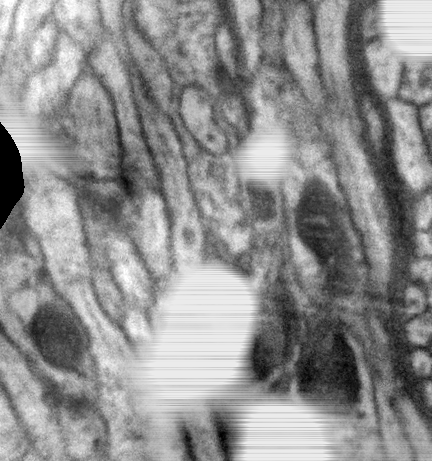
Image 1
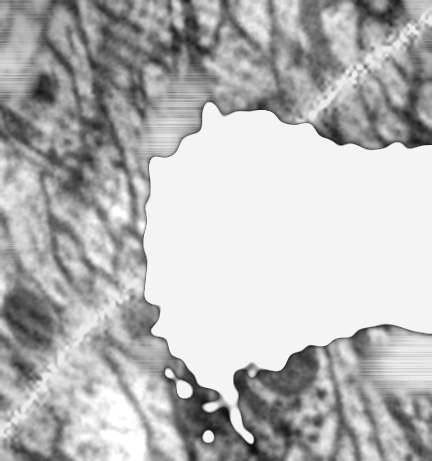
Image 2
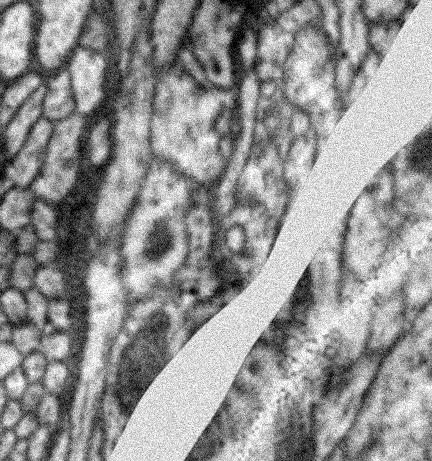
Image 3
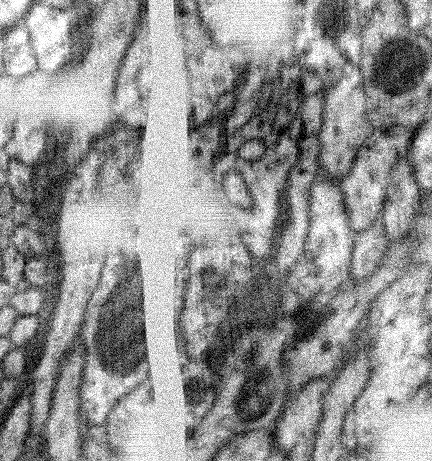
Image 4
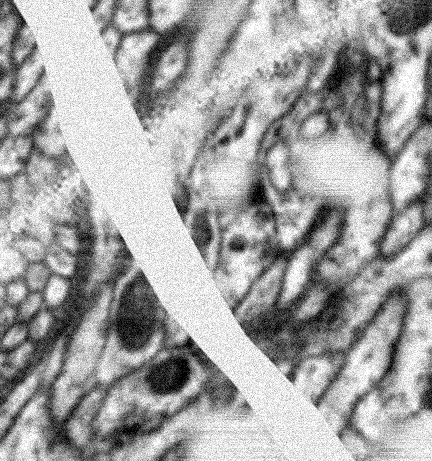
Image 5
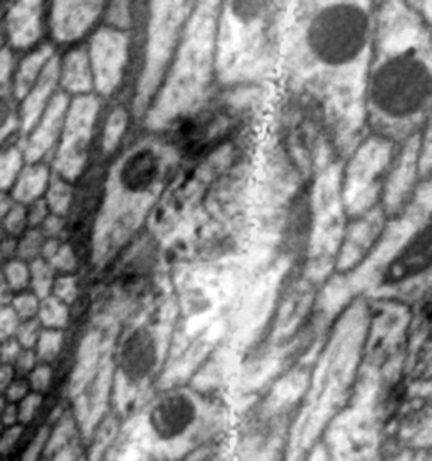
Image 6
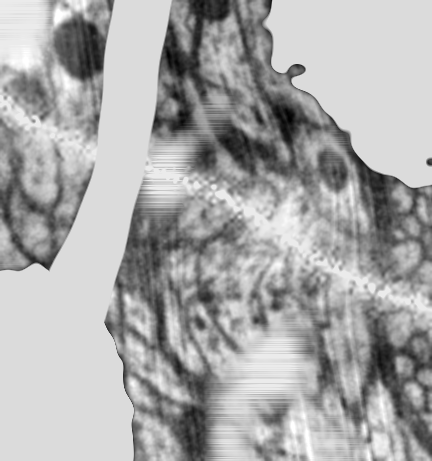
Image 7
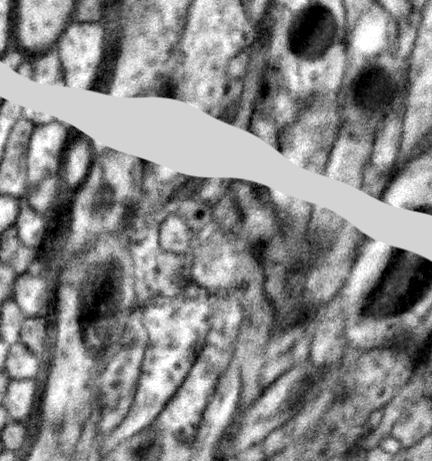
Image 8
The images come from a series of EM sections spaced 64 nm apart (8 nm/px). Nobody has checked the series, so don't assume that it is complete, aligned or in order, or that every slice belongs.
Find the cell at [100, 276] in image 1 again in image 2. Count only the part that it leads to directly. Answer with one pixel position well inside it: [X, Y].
[68, 254]

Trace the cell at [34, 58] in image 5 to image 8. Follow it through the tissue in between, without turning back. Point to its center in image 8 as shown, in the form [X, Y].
[12, 111]

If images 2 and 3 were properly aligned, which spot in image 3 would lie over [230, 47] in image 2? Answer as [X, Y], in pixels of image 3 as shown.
[190, 83]

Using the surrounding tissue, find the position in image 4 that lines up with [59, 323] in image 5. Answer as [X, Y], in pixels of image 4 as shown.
[35, 359]

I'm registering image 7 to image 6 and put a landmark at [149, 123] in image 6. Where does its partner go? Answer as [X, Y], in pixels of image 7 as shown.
[321, 122]

